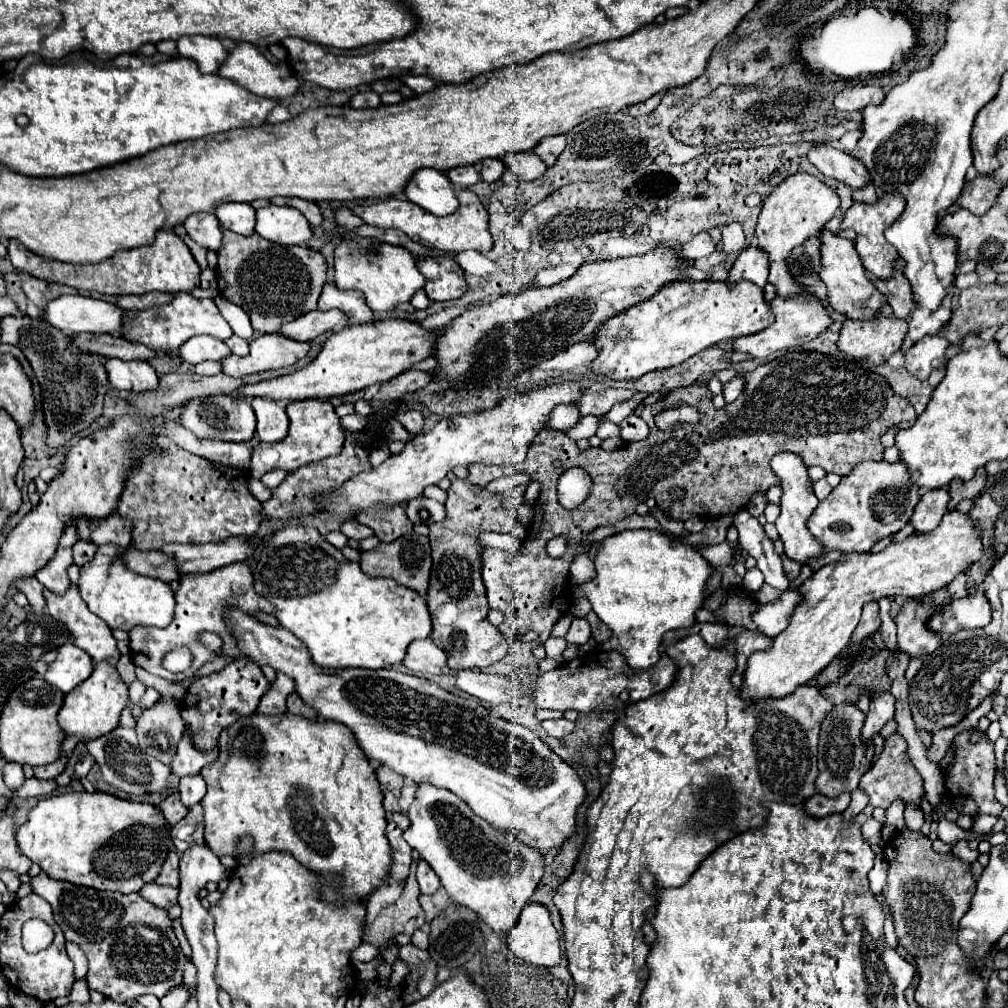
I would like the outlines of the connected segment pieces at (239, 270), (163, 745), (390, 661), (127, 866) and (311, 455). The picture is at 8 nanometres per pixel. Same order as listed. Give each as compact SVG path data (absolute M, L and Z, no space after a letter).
M223 231L223 245L217 251L219 293L249 315L257 333L275 333L283 323L317 309L317 299L325 285L325 271L327 263L321 253L303 245L285 247L269 243L257 233L243 237Z
M173 699L157 701L155 705L143 709L135 731L141 749L147 755L159 759L165 765L171 765L177 743L185 731L185 725L181 723L181 705Z
M311 527L279 529L265 543L253 575L257 593L277 607L275 617L309 647L321 667L387 669L403 661L411 641L431 633L429 609L417 591L401 587L395 579L365 575L359 563L347 561Z
M101 791L41 799L17 829L17 843L53 879L119 893L133 893L145 883L153 883L161 863L173 851L171 827L155 805L119 799Z
M303 399L303 401L291 401L285 409L289 417L289 433L281 443L259 443L253 449L251 457L251 475L255 479L261 479L265 473L273 469L287 469L295 471L303 465L321 461L325 457L337 455L345 441L345 431L339 423L339 417L333 409L333 405L327 399Z

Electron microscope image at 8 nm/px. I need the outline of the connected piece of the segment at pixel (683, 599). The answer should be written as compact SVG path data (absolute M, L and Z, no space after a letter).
M635 529L615 533L599 543L599 551L593 559L595 577L589 583L573 585L573 595L583 597L591 603L595 615L613 631L613 637L601 645L605 651L619 651L627 657L627 663L635 669L649 669L659 661L659 645L665 631L683 629L695 625L695 611L703 603L703 589L711 575L711 565L703 559L703 555L685 543L673 541L671 537L651 531L651 529Z

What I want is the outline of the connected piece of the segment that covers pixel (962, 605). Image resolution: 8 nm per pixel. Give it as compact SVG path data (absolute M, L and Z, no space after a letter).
M975 591L963 599L953 599L937 615L931 617L929 627L941 635L953 635L961 629L979 629L991 621L991 607L983 591Z

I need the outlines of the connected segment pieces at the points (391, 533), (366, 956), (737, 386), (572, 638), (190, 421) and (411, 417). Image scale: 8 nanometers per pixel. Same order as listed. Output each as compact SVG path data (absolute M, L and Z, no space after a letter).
M397 503L397 507L389 507L389 511L361 511L357 521L371 527L379 541L385 543L413 531L413 523L409 523L405 515L405 503Z
M361 943L357 949L351 951L351 961L373 961L375 957L379 957L379 949L369 943Z
M737 375L737 377L731 379L729 383L725 383L725 385L723 385L723 397L725 397L725 403L735 401L735 399L741 395L743 387L745 387L745 377L743 377L743 375Z
M573 619L565 639L569 643L577 643L577 645L585 645L591 639L591 627L587 623L587 619Z
M213 395L213 397L197 397L189 399L179 407L179 423L193 431L197 437L219 439L219 441L251 441L255 435L255 413L247 399L229 397L229 395Z
M407 409L405 413L397 413L395 419L397 419L411 435L421 433L421 429L423 429L423 415L421 415L419 411L415 411L415 409Z

